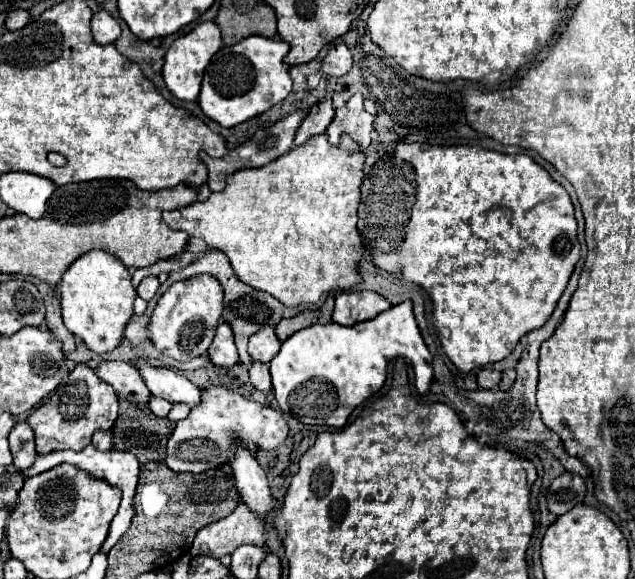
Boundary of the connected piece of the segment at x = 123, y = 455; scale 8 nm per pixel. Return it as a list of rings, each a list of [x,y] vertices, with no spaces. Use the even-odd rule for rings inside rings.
[[[87,446],[83,452],[73,452],[73,450],[65,450],[65,452],[53,452],[53,454],[47,454],[47,456],[37,456],[37,460],[33,462],[33,466],[29,470],[23,470],[25,476],[35,476],[35,474],[41,474],[49,468],[55,468],[59,464],[73,464],[81,470],[85,470],[87,474],[91,474],[93,478],[101,478],[105,482],[109,482],[113,488],[121,490],[121,506],[119,506],[119,512],[115,514],[113,522],[111,522],[111,530],[109,530],[109,536],[107,540],[103,542],[101,546],[101,552],[107,554],[115,544],[117,540],[125,534],[125,530],[129,528],[131,524],[131,518],[133,518],[133,508],[131,508],[131,500],[133,500],[133,494],[135,494],[135,486],[137,486],[137,478],[139,478],[139,462],[133,454],[129,452],[117,452],[117,450],[109,450],[109,452],[99,452],[95,450],[93,446]]]

